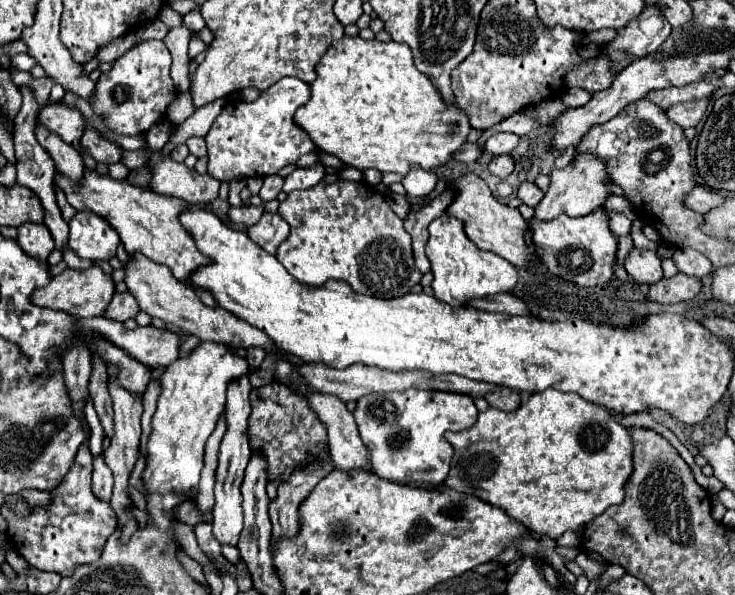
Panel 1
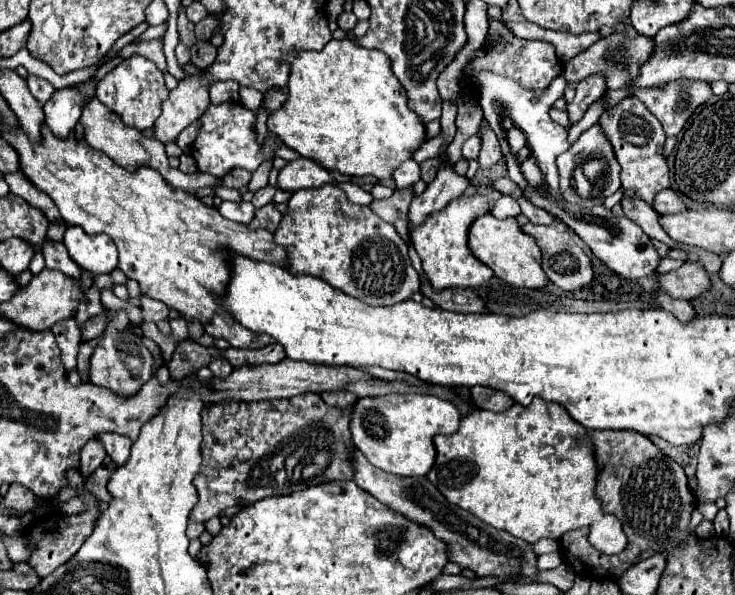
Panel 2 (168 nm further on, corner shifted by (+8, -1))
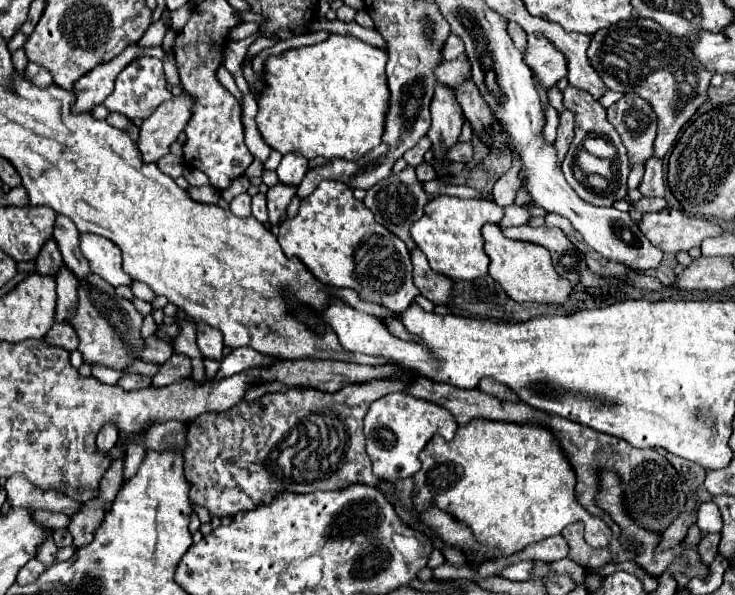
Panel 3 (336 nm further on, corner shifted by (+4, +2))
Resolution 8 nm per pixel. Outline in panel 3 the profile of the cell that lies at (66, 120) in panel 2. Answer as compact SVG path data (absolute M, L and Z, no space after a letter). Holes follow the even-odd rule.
M132 44L120 56L116 56L116 60L110 60L106 64L96 66L92 72L88 72L88 76L82 76L76 82L74 110L86 112L86 110L92 110L96 104L102 104L106 100L106 96L112 92L114 80L124 70L124 66L128 66L132 60L142 58L142 56L154 56L160 60L165 60L168 57L160 46L140 48L138 44Z

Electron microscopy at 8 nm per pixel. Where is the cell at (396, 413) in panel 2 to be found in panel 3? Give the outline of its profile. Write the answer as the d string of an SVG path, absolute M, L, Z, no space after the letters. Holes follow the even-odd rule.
M406 392L388 394L376 400L364 418L366 452L372 460L374 474L380 480L396 482L396 480L402 480L404 476L412 476L414 472L418 472L422 466L418 454L424 450L428 440L438 432L440 424L442 424L442 434L446 436L456 434L458 424L454 416L446 408L440 408L432 402L416 400Z

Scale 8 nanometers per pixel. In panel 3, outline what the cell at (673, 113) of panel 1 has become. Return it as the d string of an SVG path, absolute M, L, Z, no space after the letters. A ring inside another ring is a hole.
M632 18L596 32L588 46L588 58L610 90L622 94L632 92L652 104L658 114L658 134L654 140L652 156L664 158L676 142L680 128L704 104L712 78L712 72L708 72L700 60L692 56L688 40L664 32L664 28L660 28L660 24L654 20Z

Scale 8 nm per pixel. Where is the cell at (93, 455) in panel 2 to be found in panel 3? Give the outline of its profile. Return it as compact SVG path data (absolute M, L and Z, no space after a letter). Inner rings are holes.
M108 422L104 428L100 428L96 446L100 452L110 452L116 446L116 440L118 440L118 428L114 422Z

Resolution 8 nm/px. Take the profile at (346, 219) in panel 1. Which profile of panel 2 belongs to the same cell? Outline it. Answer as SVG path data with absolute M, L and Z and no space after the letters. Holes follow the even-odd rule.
M330 183L318 189L300 189L290 197L288 209L282 215L282 223L274 233L274 241L276 245L284 247L288 255L286 269L292 275L308 273L312 277L320 277L332 287L368 305L394 305L410 299L412 293L420 289L420 275L416 275L410 263L406 241L394 231L390 223L384 223L384 219L380 219L370 207L350 203L346 193Z

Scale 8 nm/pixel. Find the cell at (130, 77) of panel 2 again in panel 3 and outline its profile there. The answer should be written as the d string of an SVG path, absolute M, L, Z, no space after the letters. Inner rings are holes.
M140 58L140 60L134 60L132 64L128 64L116 78L116 84L114 84L114 92L104 100L104 106L110 110L110 112L118 112L122 116L126 116L128 120L134 120L134 118L148 118L156 108L158 104L166 102L172 98L170 90L166 90L168 84L166 84L166 78L164 78L164 72L162 72L162 60L156 60L156 58Z

